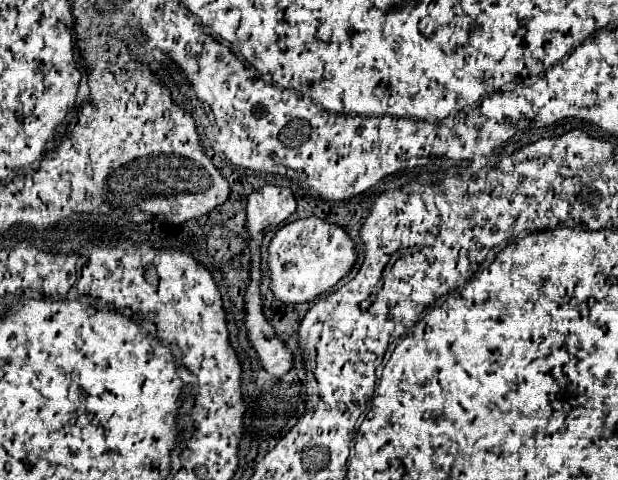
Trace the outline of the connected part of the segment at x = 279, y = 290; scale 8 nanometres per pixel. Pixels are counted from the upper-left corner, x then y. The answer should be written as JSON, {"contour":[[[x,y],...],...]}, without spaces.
{"contour":[[[303,218],[285,224],[269,246],[271,290],[285,304],[303,304],[335,286],[357,262],[357,248],[345,228],[321,218]]]}

